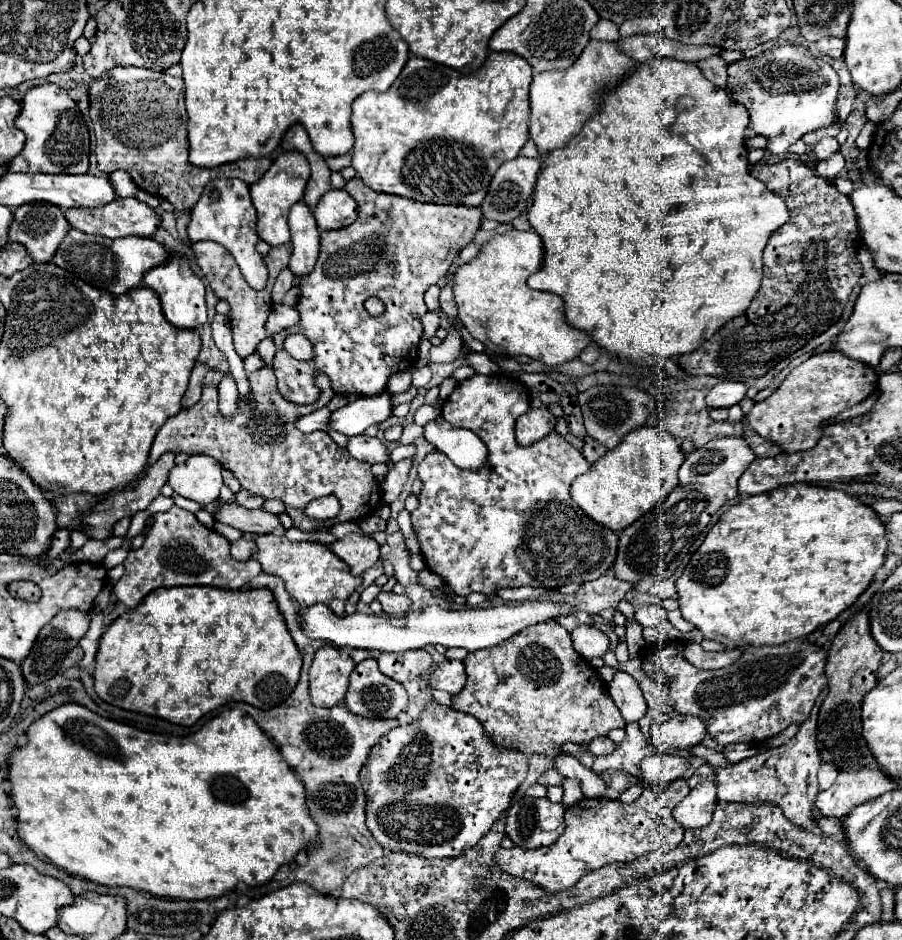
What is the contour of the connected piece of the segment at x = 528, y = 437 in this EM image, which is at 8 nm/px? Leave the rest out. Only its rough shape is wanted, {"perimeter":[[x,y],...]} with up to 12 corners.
{"perimeter":[[547,408],[517,420],[517,442],[529,446],[555,430]]}

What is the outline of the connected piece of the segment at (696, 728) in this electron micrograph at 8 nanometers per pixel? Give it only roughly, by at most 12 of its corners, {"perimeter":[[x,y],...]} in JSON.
{"perimeter":[[695,716],[655,724],[651,744],[659,754],[699,744],[707,730]]}

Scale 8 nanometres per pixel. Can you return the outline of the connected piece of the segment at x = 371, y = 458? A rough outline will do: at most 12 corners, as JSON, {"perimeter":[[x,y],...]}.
{"perimeter":[[351,436],[347,452],[367,464],[389,464],[379,438]]}

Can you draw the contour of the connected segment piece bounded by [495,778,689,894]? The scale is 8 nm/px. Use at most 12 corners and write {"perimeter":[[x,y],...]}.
{"perimeter":[[685,780],[565,810],[551,846],[495,852],[495,864],[545,892],[595,868],[669,852]]}

